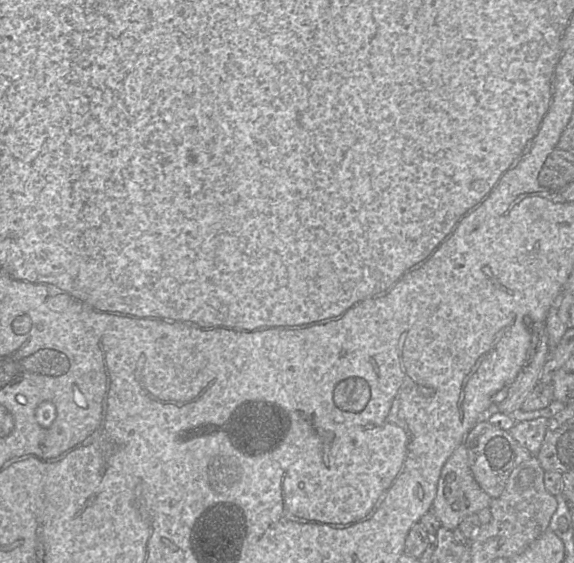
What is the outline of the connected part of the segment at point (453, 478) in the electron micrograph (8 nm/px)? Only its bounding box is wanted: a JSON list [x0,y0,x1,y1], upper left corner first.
[431,445,492,532]

